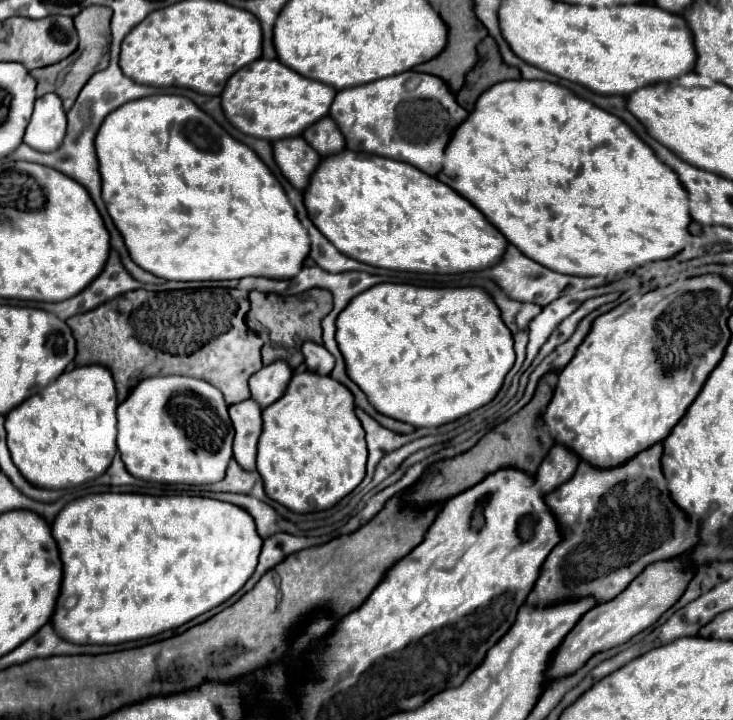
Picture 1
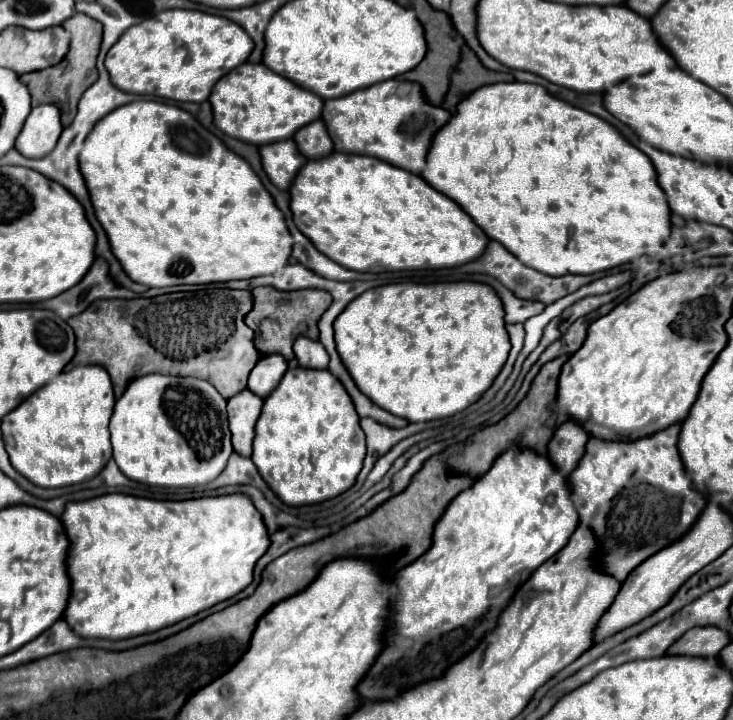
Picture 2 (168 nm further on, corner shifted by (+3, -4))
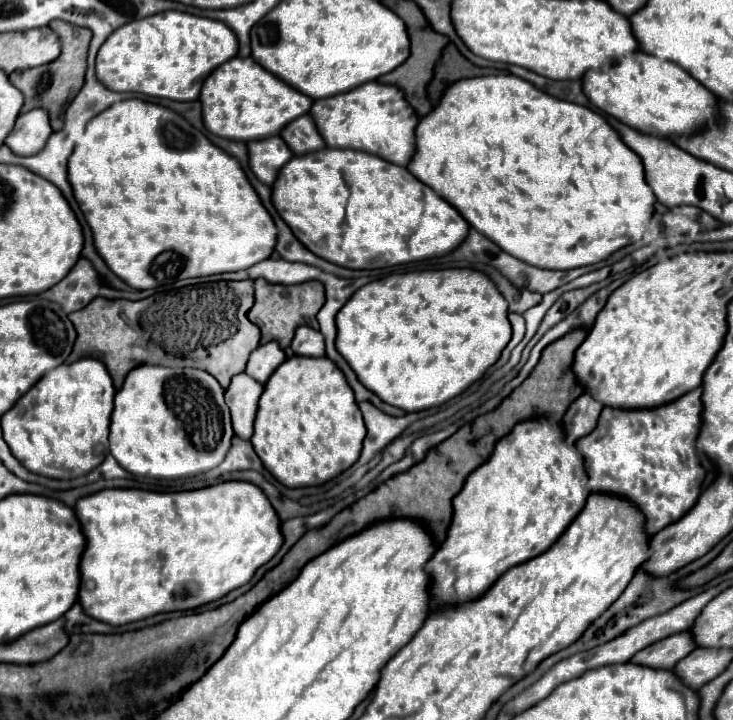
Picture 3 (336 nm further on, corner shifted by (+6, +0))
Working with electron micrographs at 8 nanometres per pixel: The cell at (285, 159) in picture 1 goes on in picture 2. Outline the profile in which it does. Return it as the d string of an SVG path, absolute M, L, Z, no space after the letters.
M292 139L262 145L260 155L262 155L262 167L268 173L270 181L282 191L290 189L296 173L304 167L304 161L308 161L296 149L296 143Z

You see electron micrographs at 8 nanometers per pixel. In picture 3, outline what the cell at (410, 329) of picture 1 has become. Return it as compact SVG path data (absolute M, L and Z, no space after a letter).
M441 269L389 275L357 289L337 313L337 351L349 361L359 381L381 401L403 411L439 407L463 393L501 355L511 341L507 301L495 283L475 269Z

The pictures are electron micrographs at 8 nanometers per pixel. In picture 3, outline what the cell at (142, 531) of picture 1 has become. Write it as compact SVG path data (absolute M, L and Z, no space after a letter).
M223 481L211 487L203 487L203 489L195 489L195 491L179 491L179 493L153 493L153 491L143 491L143 489L103 489L99 493L87 495L83 499L77 501L75 505L75 513L81 521L83 533L87 537L87 547L81 559L81 591L79 591L79 601L85 609L85 613L89 613L91 617L95 617L97 621L109 623L109 625L125 625L131 621L139 621L157 613L169 613L169 611L187 611L187 609L197 609L205 603L211 603L223 595L227 595L229 591L249 583L255 575L255 571L269 563L275 553L281 549L281 519L277 517L277 511L273 509L273 505L269 505L269 499L265 497L265 493L247 481Z

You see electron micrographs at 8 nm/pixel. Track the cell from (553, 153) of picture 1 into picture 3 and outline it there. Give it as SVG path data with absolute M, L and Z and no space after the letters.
M489 75L489 77L459 79L451 83L445 89L439 105L419 121L419 127L415 129L415 143L417 143L415 155L411 157L407 165L409 173L413 173L421 183L429 185L437 195L441 195L449 205L453 205L473 229L489 237L495 245L501 245L505 253L529 265L537 265L541 269L565 269L567 271L567 269L599 263L607 259L611 253L615 253L617 249L629 245L631 237L633 239L641 237L647 231L651 215L653 215L655 195L645 181L641 159L621 141L617 131L611 129L611 125L599 113L587 107L569 103L569 101L555 99L539 91L537 87L533 87L529 81L515 77L515 75Z

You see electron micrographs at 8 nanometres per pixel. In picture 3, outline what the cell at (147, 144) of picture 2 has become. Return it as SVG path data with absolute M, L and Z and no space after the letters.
M125 99L125 101L113 103L109 109L105 109L97 117L93 117L89 121L89 125L85 127L85 133L79 137L75 151L69 157L67 175L69 175L69 183L73 187L73 195L79 203L79 209L83 211L85 221L93 231L93 243L95 243L97 253L103 257L107 267L133 289L155 289L173 279L205 277L205 275L215 275L215 273L249 269L249 265L263 261L275 249L277 227L275 227L271 215L267 213L267 209L261 205L255 189L247 181L239 161L235 157L227 155L223 149L215 147L201 131L197 131L179 113L175 113L167 107L161 107L161 105L155 105L149 101L141 101L141 99Z

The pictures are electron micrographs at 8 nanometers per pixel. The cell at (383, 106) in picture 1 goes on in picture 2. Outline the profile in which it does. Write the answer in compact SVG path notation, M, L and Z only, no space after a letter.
M398 79L376 83L338 99L328 99L322 111L322 121L328 127L336 151L370 155L416 175L420 175L426 165L434 135L448 119L450 113L430 105L418 83Z

